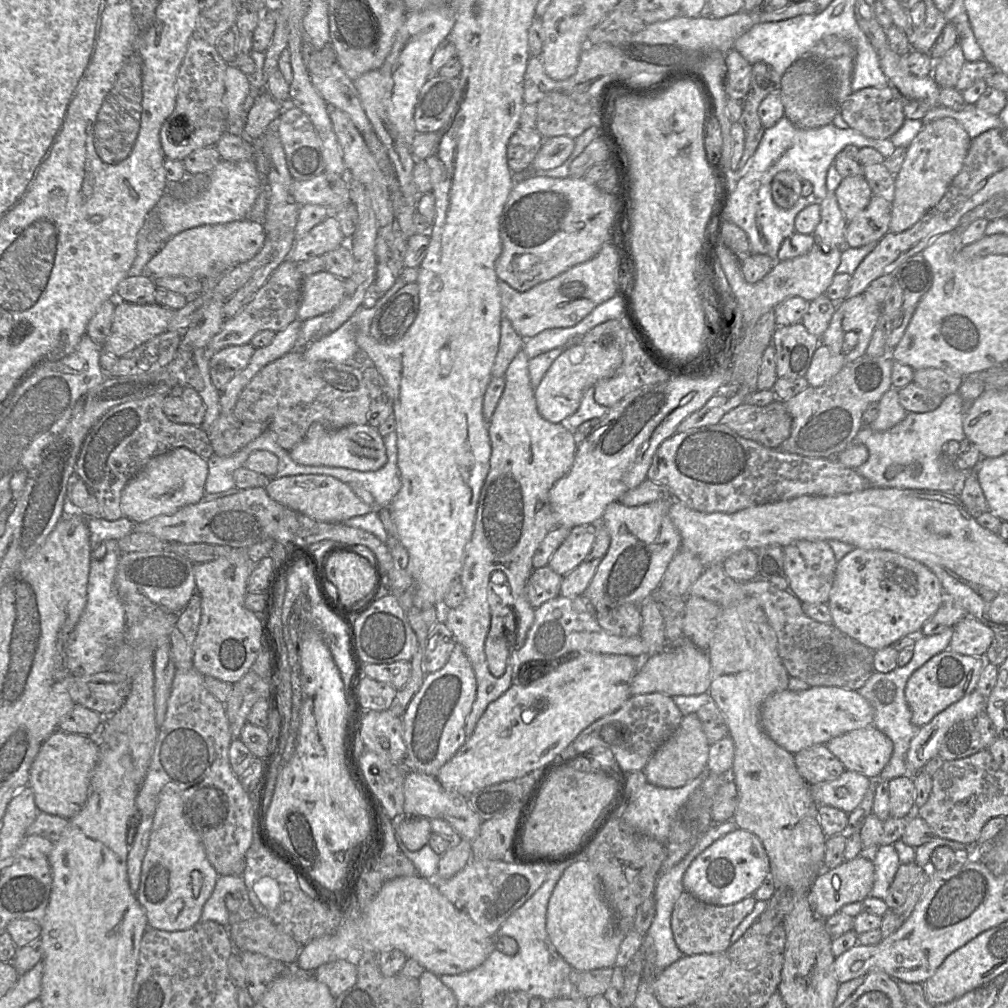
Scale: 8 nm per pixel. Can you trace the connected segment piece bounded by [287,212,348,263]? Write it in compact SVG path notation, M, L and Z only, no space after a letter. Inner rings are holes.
M329 212L329 215L321 223L295 240L287 259L299 263L322 256L346 243L348 242L341 231L339 221Z

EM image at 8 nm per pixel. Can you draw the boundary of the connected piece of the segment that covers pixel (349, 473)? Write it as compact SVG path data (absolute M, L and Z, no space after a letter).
M391 432L385 436L384 443L387 451L387 462L382 468L375 471L358 471L347 467L300 464L297 465L297 468L286 466L274 477L324 474L333 476L344 483L357 482L373 495L378 507L388 507L402 486L398 467L397 433Z

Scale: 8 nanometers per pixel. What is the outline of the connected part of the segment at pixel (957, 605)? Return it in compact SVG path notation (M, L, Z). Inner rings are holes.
M943 592L942 602L937 611L923 625L921 635L930 636L942 632L967 616L968 613L962 604L949 594Z

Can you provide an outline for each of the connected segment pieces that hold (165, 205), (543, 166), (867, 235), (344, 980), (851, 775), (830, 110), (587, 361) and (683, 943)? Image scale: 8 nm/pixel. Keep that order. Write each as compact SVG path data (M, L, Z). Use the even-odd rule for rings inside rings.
M221 160L210 172L207 188L190 200L171 195L168 190L160 197L137 236L137 253L127 277L147 274L148 262L178 233L207 224L224 224L245 219L263 187L263 178L254 160Z
M558 136L544 140L544 143L531 164L535 171L555 169L561 166L571 155L575 139Z
M873 195L869 205L847 223L847 246L858 248L879 242L890 230L891 214L892 202Z
M336 960L322 964L312 974L319 982L326 984L333 997L337 998L356 983L358 966L349 960Z
M845 770L837 779L809 786L817 805L831 806L847 814L863 800L872 780L861 773Z
M804 57L797 59L782 75L782 102L785 116L798 128L813 129L832 123L839 112L839 106L830 98L828 84L823 79L823 71Z
M622 318L610 319L593 327L583 336L572 340L566 346L566 349L554 360L539 386L535 389L537 409L544 419L552 423L566 423L566 420L578 410L584 392L589 387L595 386L598 381L609 378L615 374L622 364L627 327L627 322ZM577 350L584 352L584 357L581 362L573 363L571 361L571 355Z
M684 891L676 901L672 913L671 927L675 942L683 955L725 952L731 943L736 927L753 910L756 899L753 895L728 905L704 902Z

